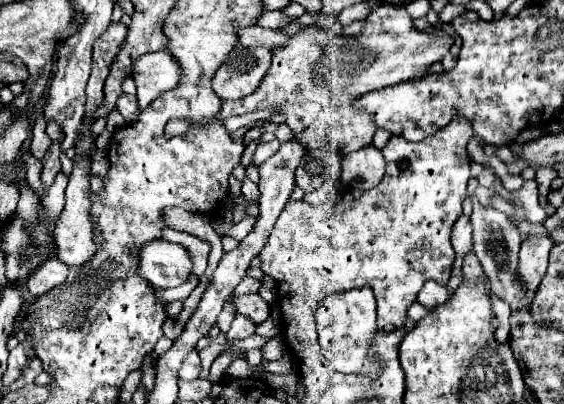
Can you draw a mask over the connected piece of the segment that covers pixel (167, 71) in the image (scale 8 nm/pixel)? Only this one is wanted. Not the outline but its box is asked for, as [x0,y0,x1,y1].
[130,50,180,110]

